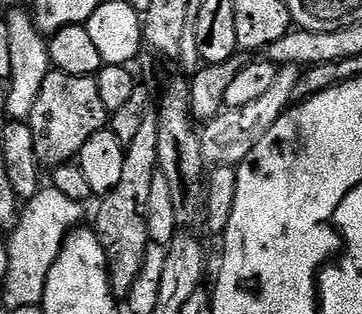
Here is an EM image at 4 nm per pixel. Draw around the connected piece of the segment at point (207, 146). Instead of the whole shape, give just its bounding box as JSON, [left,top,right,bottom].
[201,66,300,166]

